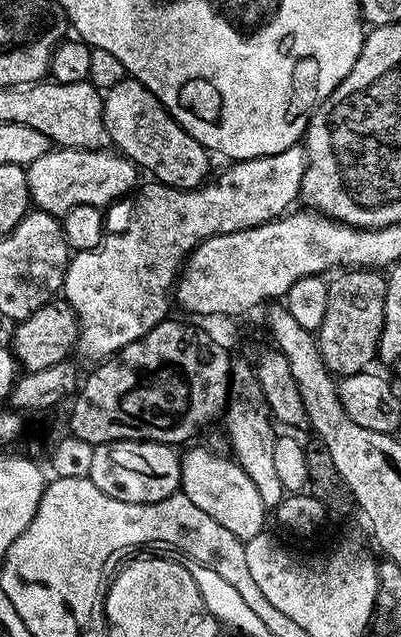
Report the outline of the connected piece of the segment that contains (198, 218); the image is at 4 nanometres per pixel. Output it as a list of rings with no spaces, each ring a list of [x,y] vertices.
[[[296,146],[289,150],[281,150],[281,154],[269,154],[261,158],[253,158],[252,160],[241,160],[227,166],[227,169],[219,176],[219,181],[216,184],[212,182],[204,183],[202,186],[194,190],[184,190],[182,188],[170,188],[167,184],[158,182],[150,182],[143,189],[140,187],[139,200],[134,205],[134,212],[132,220],[129,222],[128,229],[123,233],[115,235],[104,235],[100,244],[93,249],[85,249],[83,251],[76,251],[74,255],[68,259],[67,273],[63,276],[63,287],[61,289],[61,296],[65,303],[75,311],[75,316],[79,319],[79,343],[77,345],[77,352],[83,356],[88,356],[91,362],[98,361],[100,358],[110,358],[116,352],[127,345],[129,342],[137,342],[142,340],[143,335],[149,330],[153,330],[153,326],[157,326],[161,321],[168,319],[170,308],[173,308],[173,289],[177,279],[177,273],[180,271],[181,265],[187,259],[190,252],[202,242],[211,236],[217,234],[229,234],[237,230],[245,230],[246,228],[256,228],[262,224],[269,223],[270,220],[278,220],[280,216],[284,215],[292,207],[290,206],[294,200],[300,199],[299,191],[301,190],[301,178],[305,178],[305,166],[307,165],[307,149],[303,146]]]

